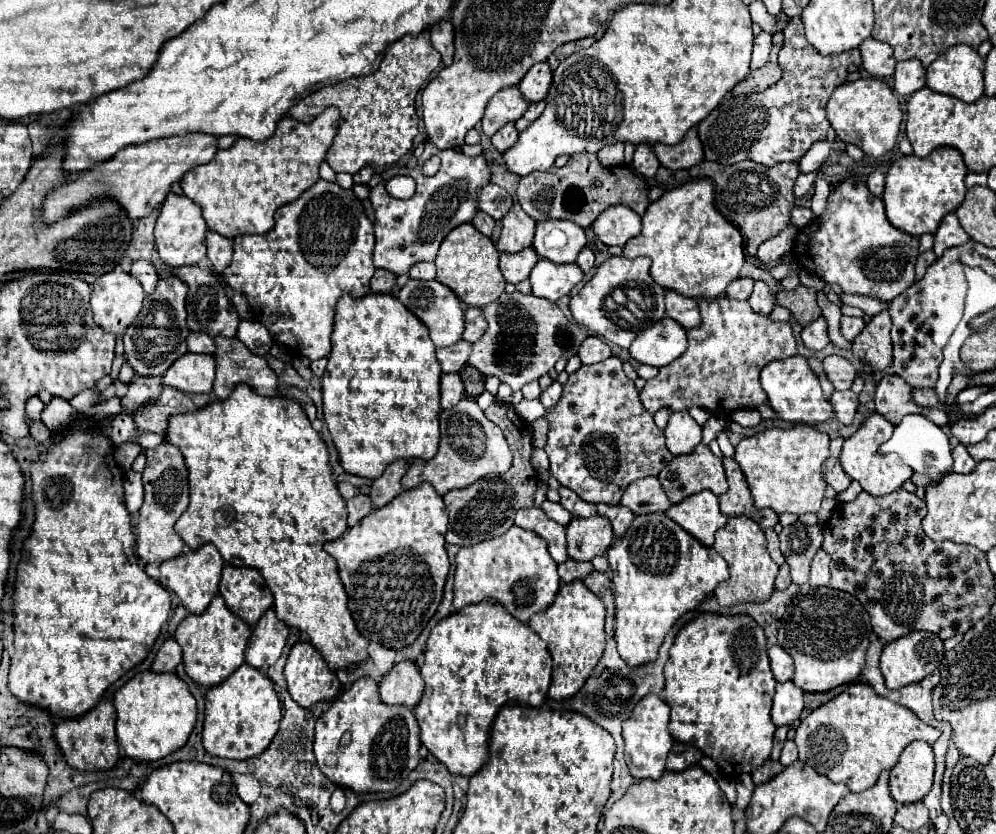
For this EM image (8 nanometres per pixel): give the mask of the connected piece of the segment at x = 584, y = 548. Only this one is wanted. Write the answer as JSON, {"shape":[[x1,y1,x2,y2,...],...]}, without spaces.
{"shape":[[573,518,567,526,567,552,573,560,593,560,595,556,605,556,611,544,613,528,607,518]]}

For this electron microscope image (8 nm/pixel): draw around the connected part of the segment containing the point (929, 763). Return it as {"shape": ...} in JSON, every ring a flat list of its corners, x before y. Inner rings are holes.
{"shape":[[911,742,901,756,889,778,889,792,895,802,919,802,933,786,935,760,933,748,927,742]]}

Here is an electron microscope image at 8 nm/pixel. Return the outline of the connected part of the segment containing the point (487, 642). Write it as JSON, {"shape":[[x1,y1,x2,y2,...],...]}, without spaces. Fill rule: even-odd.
{"shape":[[483,600,479,604,469,604,467,608,453,612,431,630,425,648,425,660,421,666,425,692,423,700,413,710,421,730,421,742,441,764,447,766,451,774,467,778,473,776,489,760,489,734,501,706,517,702,539,708,547,698,551,670,553,662,543,640,535,632,531,632,527,624,519,624,519,620,515,620,501,604,495,604,493,600],[461,714,465,716,463,728,457,724,457,718]]}

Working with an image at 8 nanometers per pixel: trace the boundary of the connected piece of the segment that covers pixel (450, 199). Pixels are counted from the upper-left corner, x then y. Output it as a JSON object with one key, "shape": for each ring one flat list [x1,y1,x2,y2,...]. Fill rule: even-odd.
{"shape":[[429,140,425,142,423,156,417,160,417,166,413,170,403,170,401,168,387,168,381,172,381,182,371,188,369,200,375,210,375,254,373,254,373,264,377,268,389,270,395,276,407,274,409,268,417,262,433,262,439,250,439,244,443,238,457,228,459,224,471,222,473,216,477,214,477,204,475,196,479,196,481,188,489,182,489,166,483,156,465,156,459,148,447,148,439,150,433,146],[437,154,441,158,441,168,435,176,427,178,421,174,421,166,427,160,427,156],[395,174,409,174,417,182,415,196,409,200,397,200,389,196,385,190,385,184,389,178]]}

